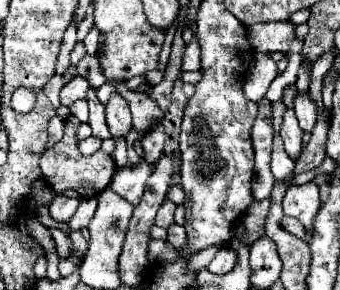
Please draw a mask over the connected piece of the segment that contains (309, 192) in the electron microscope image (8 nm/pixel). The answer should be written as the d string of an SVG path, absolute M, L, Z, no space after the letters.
M316 182L290 186L284 196L284 214L298 218L304 224L306 232L310 232L314 216L318 212L318 204L320 204L320 194Z

